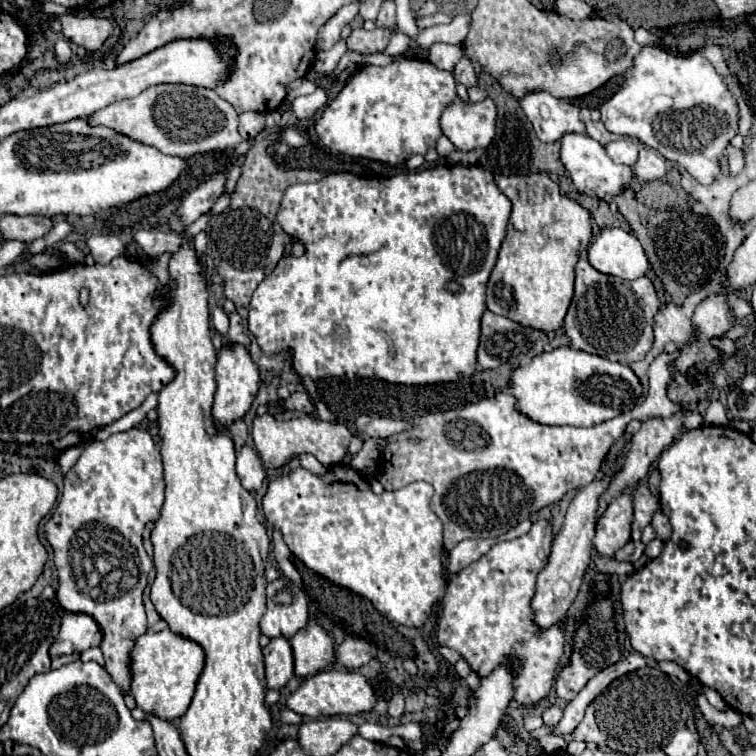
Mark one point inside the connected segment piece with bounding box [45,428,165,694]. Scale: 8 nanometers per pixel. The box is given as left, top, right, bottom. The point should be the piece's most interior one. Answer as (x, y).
(116, 487)

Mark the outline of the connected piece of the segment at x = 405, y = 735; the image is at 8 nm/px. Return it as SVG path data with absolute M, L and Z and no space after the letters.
M407 722L407 724L399 724L397 728L393 728L395 732L395 736L399 736L399 738L403 738L403 740L421 740L421 736L423 736L423 732L421 732L421 724L417 724L417 722Z

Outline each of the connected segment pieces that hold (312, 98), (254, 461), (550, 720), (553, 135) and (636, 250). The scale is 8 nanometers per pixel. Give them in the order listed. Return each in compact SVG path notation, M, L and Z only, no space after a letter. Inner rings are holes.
M317 88L313 94L299 96L293 100L293 112L297 118L311 118L317 110L327 104L327 94L323 88Z
M243 446L237 452L237 476L241 480L241 484L249 490L255 492L261 488L263 480L265 480L265 470L263 464L257 456L257 452L251 446Z
M555 704L555 706L549 706L545 712L543 712L543 722L545 722L545 726L549 726L549 728L555 728L557 726L557 722L561 720L561 716L563 716L563 708L559 706L559 704Z
M533 92L519 102L541 142L553 144L569 132L585 132L585 124L579 118L579 108L567 100L559 100L549 92Z
M621 226L605 228L593 240L589 248L589 264L603 274L619 276L623 280L641 278L649 268L639 240Z

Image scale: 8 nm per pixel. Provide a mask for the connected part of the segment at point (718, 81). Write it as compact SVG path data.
M645 46L633 58L633 66L625 72L621 88L599 108L605 128L619 136L635 136L647 146L661 152L667 160L681 164L697 182L709 186L721 172L721 156L727 144L739 134L739 106L729 92L723 76L713 70L711 62L699 52L675 56L659 46Z

